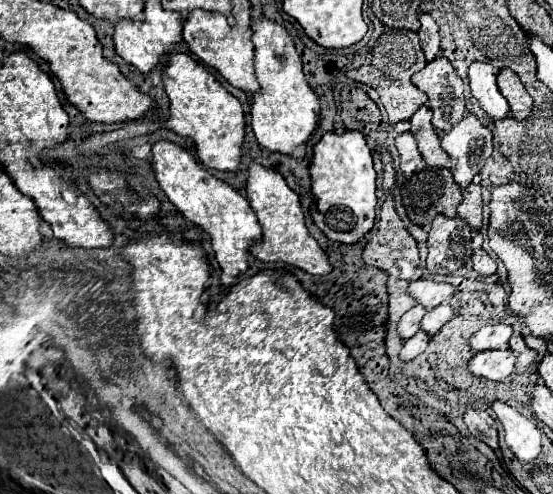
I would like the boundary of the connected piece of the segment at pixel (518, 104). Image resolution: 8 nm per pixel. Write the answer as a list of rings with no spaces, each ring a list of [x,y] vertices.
[[[503,68],[497,76],[497,84],[499,84],[501,94],[507,98],[509,106],[511,106],[511,116],[515,120],[525,120],[529,116],[533,100],[527,94],[527,90],[525,90],[523,82],[519,80],[519,76],[513,70]]]

